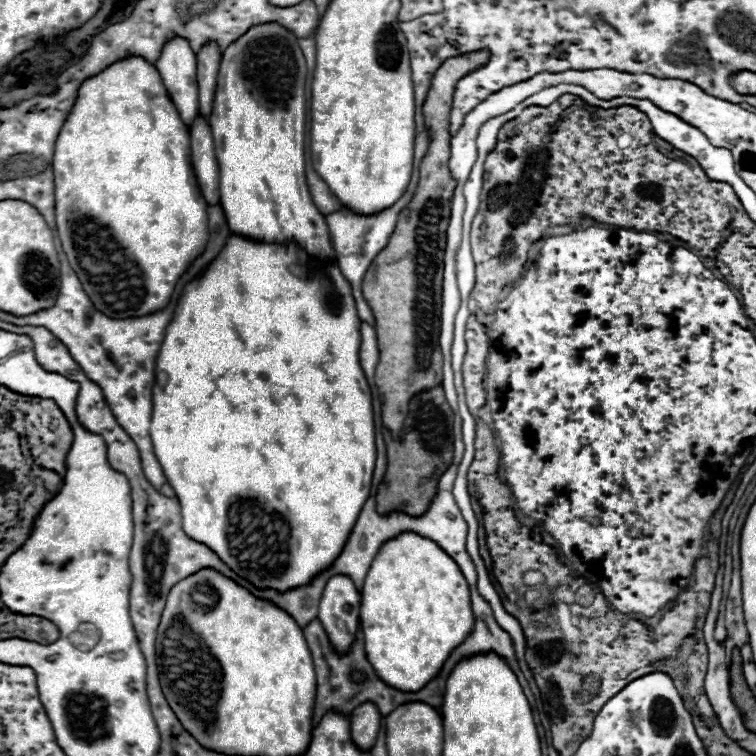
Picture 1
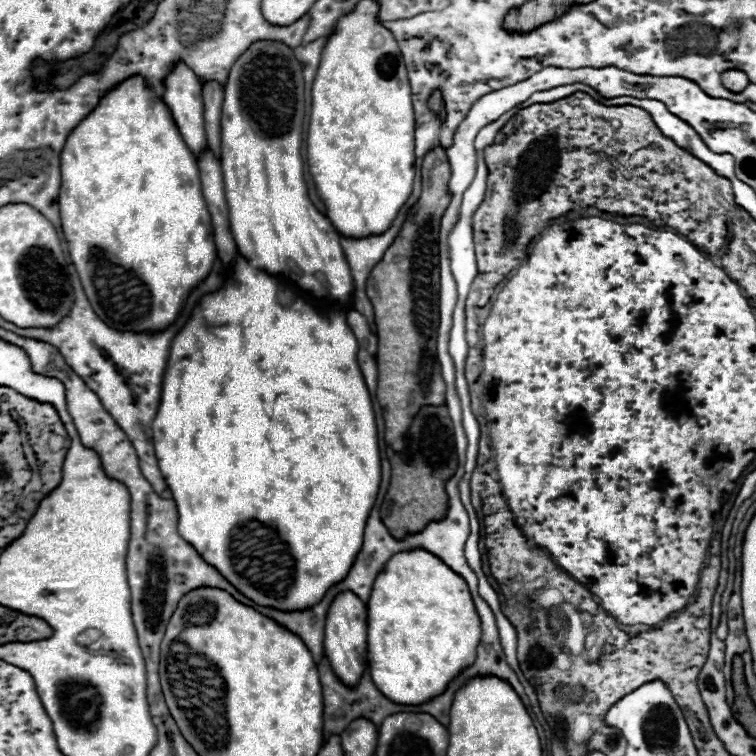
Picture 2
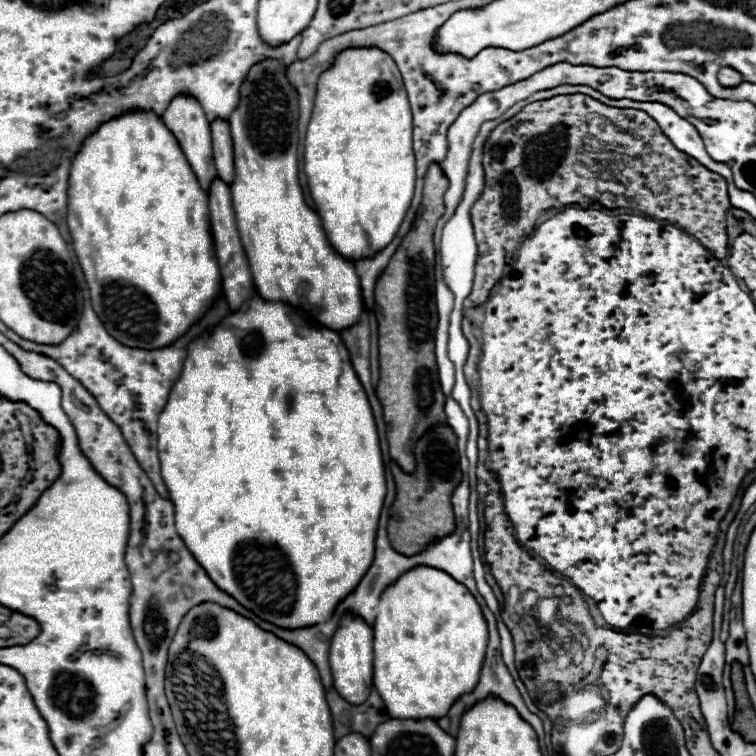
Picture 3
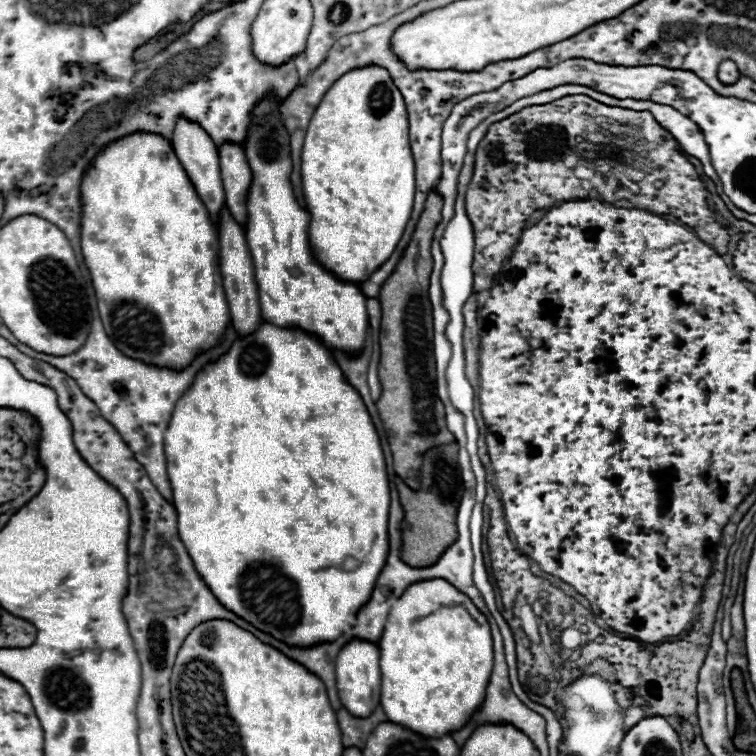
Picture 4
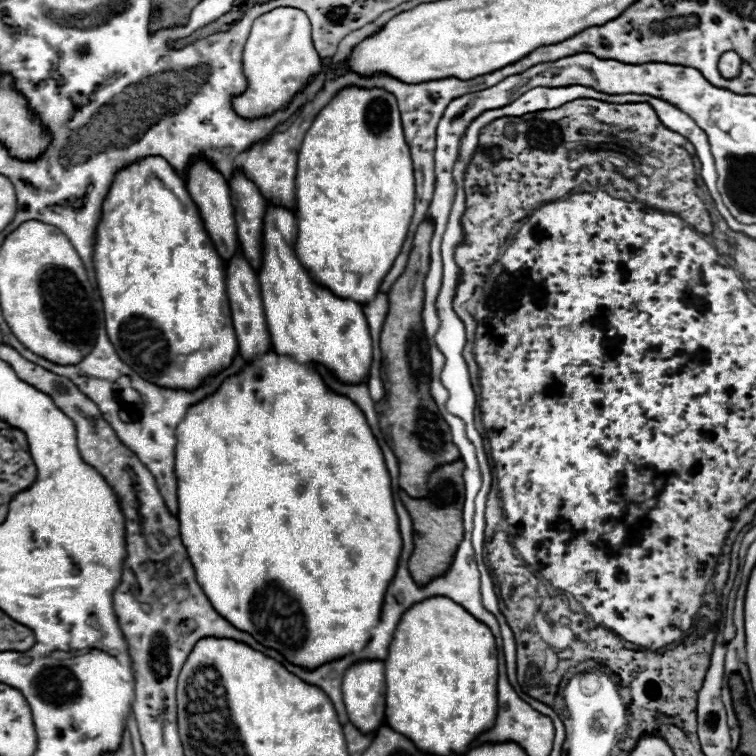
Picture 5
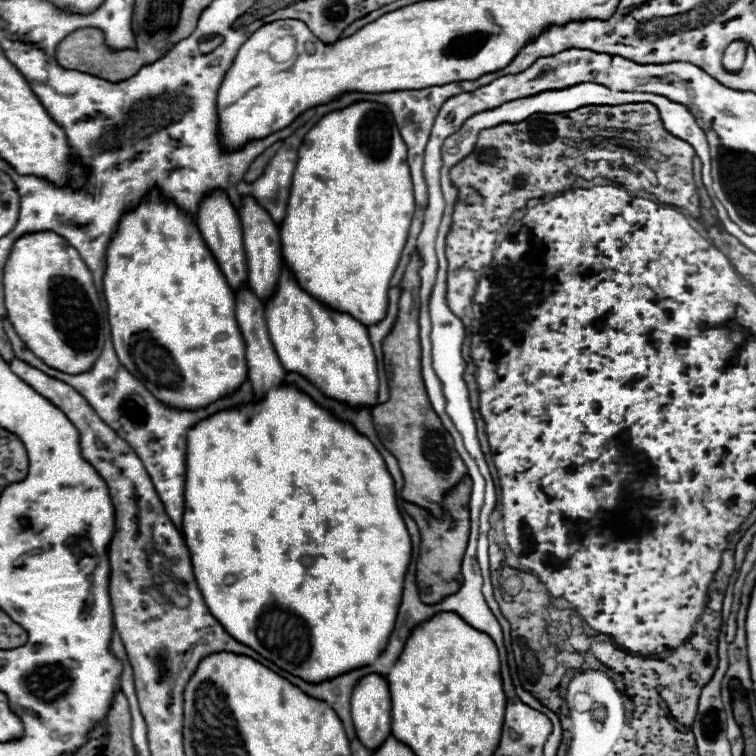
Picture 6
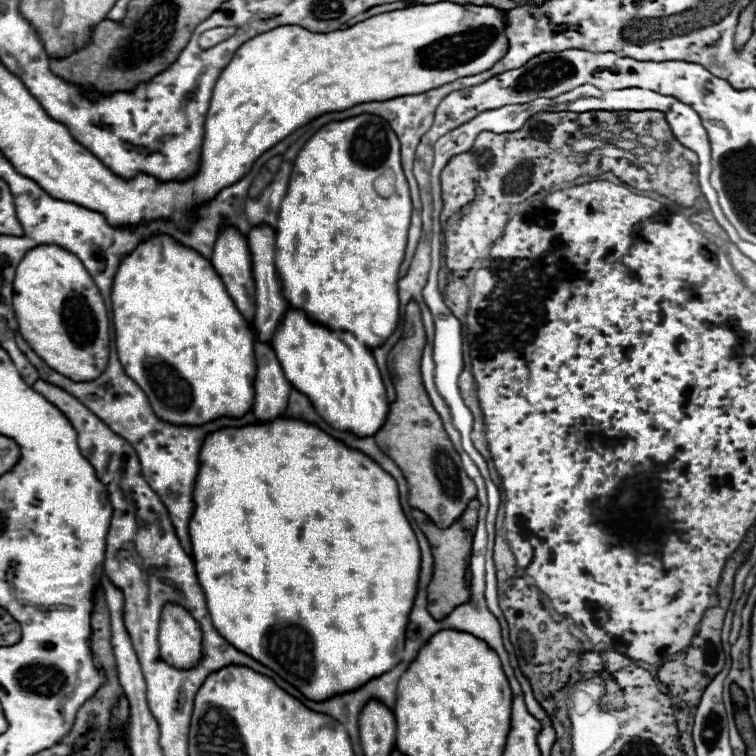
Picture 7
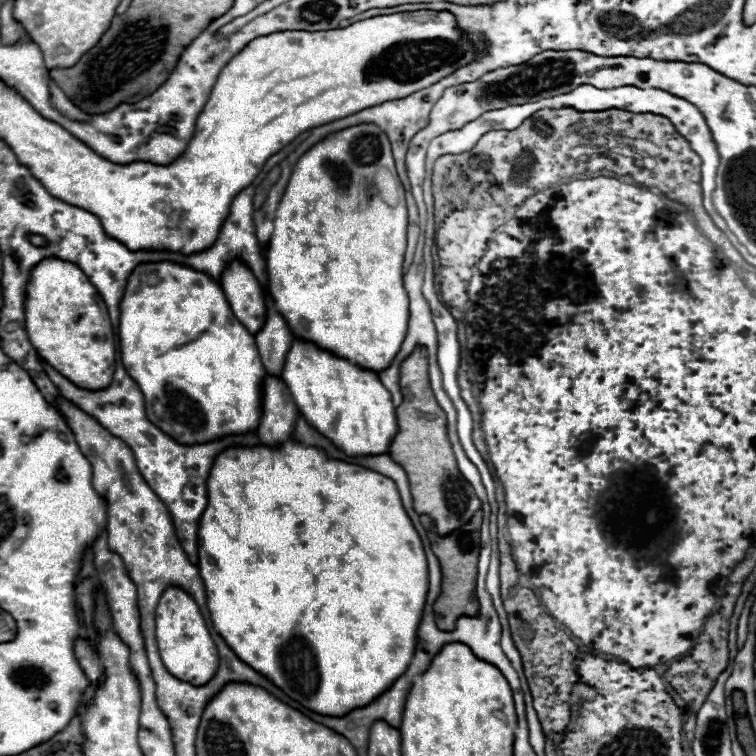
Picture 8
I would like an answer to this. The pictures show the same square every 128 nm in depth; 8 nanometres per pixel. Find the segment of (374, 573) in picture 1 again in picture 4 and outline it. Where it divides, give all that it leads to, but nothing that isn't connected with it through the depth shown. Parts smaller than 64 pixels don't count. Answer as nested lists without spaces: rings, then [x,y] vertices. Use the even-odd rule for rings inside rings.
[[[442,578],[422,580],[404,590],[388,612],[378,652],[382,676],[380,706],[384,708],[388,721],[412,726],[414,732],[430,738],[438,737],[435,734],[450,734],[466,724],[472,710],[476,710],[484,700],[494,664],[492,636],[486,616],[468,600],[466,594]]]

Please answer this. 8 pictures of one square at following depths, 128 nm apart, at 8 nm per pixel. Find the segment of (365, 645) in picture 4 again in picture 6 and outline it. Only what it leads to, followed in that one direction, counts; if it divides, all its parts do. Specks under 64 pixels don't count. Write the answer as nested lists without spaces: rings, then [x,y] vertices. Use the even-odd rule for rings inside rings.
[[[366,674],[356,680],[350,696],[350,714],[358,740],[376,750],[390,734],[390,694],[384,676]]]

